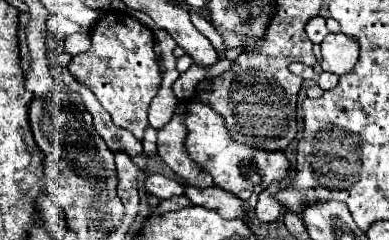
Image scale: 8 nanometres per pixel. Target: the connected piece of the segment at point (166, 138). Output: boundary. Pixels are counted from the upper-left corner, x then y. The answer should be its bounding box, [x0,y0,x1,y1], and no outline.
[157,104,213,188]

